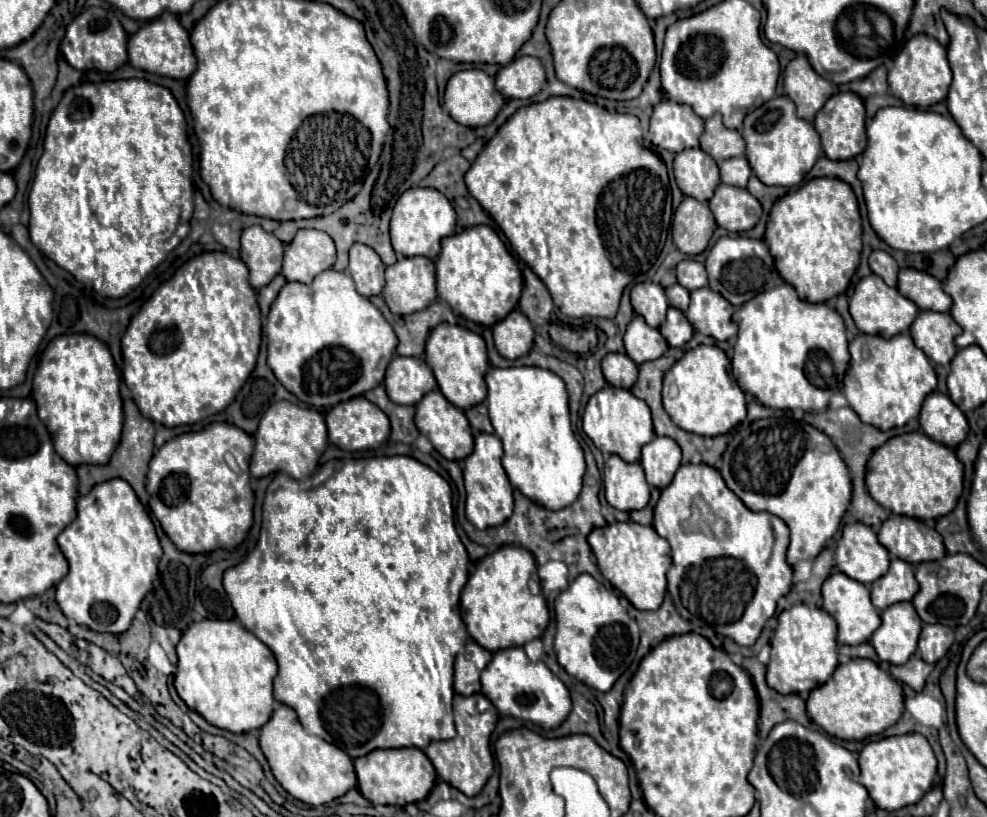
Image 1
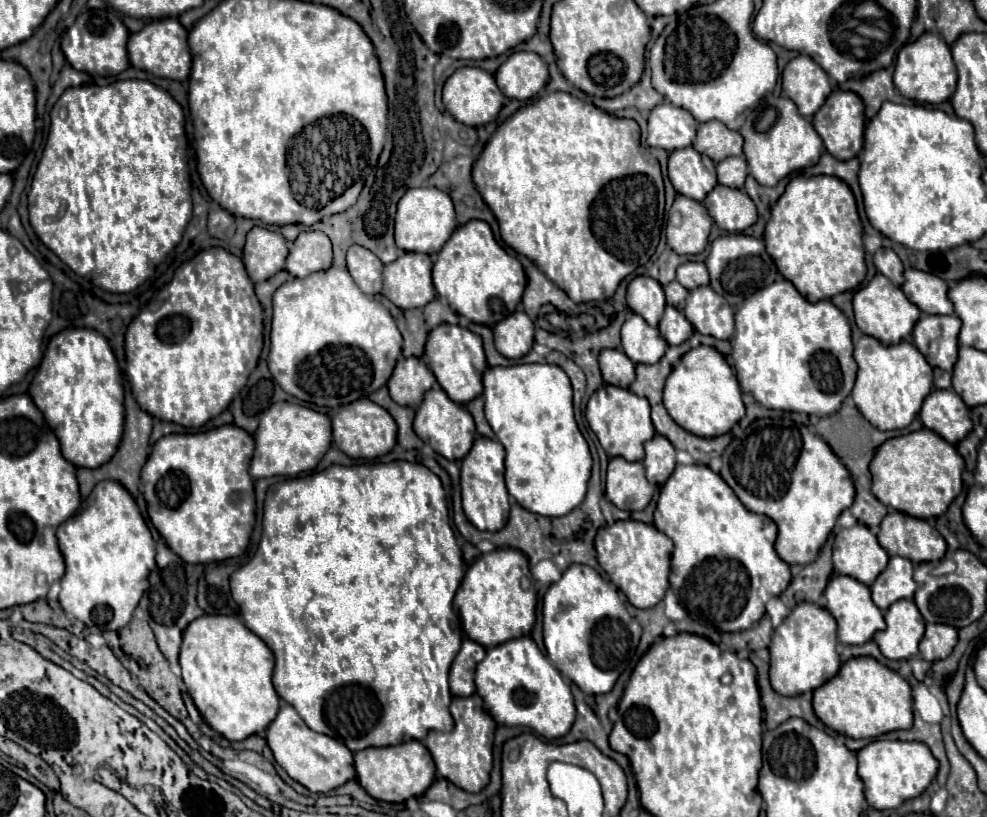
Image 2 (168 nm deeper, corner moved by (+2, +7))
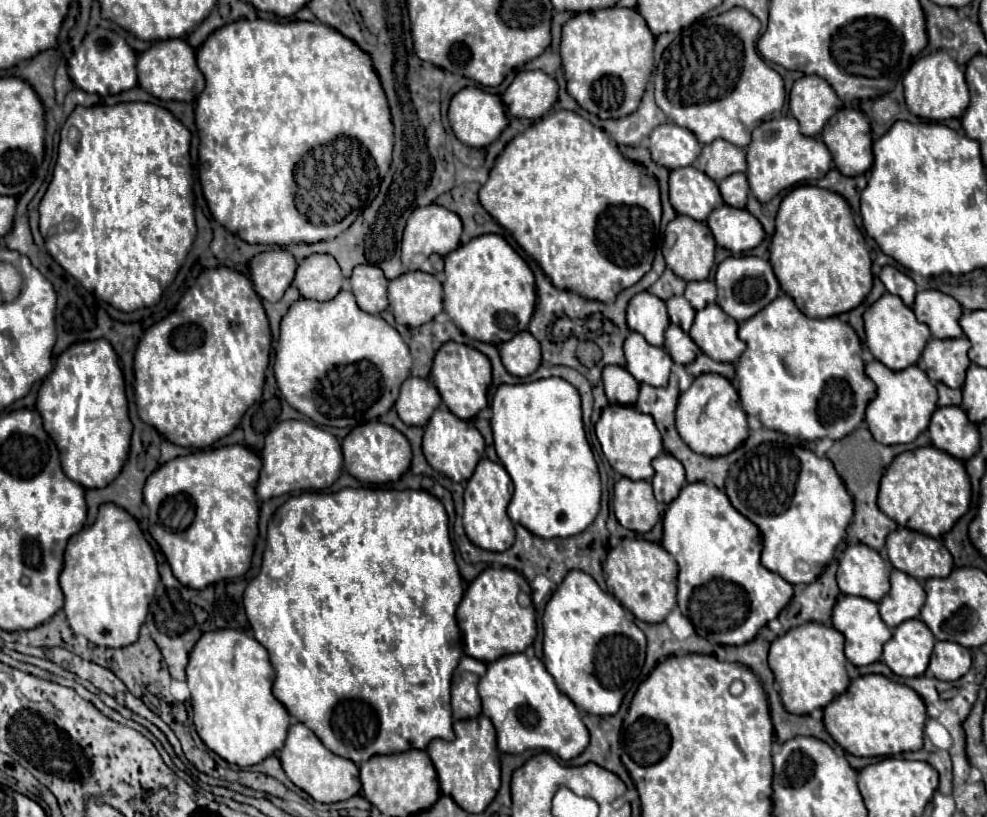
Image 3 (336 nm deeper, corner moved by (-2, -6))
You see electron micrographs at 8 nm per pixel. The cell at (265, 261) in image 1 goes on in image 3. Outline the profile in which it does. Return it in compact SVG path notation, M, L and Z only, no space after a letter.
M286 249L258 253L250 261L254 291L266 301L278 301L296 273L296 259Z

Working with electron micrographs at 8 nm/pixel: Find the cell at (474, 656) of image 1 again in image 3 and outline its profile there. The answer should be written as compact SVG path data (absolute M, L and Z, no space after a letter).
M464 655L452 675L452 715L454 719L472 719L482 711L478 697L478 681L484 677L486 665Z

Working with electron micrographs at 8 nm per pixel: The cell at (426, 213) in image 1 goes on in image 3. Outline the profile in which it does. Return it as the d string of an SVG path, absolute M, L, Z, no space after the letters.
M428 205L428 207L418 207L404 229L402 237L402 263L410 271L424 271L438 275L444 269L444 259L448 253L452 253L460 245L460 235L462 235L462 221L456 213L448 211L446 207L440 205Z

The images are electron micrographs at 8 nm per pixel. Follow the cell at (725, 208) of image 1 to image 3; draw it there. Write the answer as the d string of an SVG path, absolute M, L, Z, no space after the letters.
M722 205L710 213L706 219L716 245L740 255L760 245L764 239L764 229L760 221L746 209L734 209Z

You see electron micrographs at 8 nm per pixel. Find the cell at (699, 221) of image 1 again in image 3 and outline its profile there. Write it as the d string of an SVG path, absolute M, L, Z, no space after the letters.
M678 215L674 221L668 223L664 231L664 245L662 255L666 259L666 265L674 271L676 277L684 281L702 281L710 275L710 269L714 265L714 251L716 243L706 223L698 223L686 215Z

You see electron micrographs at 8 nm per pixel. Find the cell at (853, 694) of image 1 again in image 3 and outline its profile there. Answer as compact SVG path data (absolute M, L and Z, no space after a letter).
M862 675L854 679L850 687L824 709L826 731L844 751L856 757L882 757L882 755L896 755L904 751L922 749L924 723L926 723L926 705L922 697L908 685L890 681L884 675Z

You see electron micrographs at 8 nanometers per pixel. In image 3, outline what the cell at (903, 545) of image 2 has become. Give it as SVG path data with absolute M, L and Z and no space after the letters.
M898 527L886 539L890 563L918 581L932 577L948 577L952 571L952 555L942 541L924 533Z

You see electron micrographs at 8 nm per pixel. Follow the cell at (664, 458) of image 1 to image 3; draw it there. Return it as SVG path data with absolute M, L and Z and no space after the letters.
M662 453L652 461L652 467L656 469L656 475L652 479L656 501L658 503L674 501L686 483L684 465L678 459L674 459L670 453Z

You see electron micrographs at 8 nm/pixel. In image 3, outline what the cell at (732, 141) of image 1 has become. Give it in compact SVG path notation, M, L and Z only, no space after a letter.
M716 139L702 147L702 155L694 167L718 183L732 173L746 173L746 153L724 139Z

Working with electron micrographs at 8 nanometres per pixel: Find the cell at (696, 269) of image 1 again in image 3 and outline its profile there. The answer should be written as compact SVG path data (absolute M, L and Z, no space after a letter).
M690 281L684 297L692 305L692 309L700 311L716 301L716 285L712 281Z

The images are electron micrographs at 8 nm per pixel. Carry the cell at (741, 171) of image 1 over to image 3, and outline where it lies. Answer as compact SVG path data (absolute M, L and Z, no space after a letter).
M734 173L730 177L726 177L724 181L718 183L720 193L726 201L726 205L732 205L736 209L744 209L746 207L746 199L748 199L748 179L744 173Z

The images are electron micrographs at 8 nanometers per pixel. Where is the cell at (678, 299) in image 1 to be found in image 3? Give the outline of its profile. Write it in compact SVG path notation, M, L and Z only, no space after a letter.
M672 297L666 301L666 307L668 307L668 317L674 325L680 325L680 329L684 329L686 333L690 331L692 327L692 321L694 321L694 309L690 307L690 303L684 299L684 297Z

